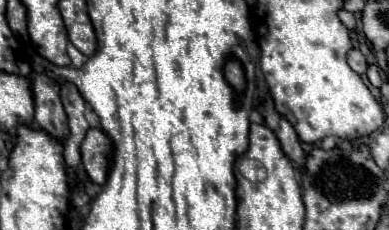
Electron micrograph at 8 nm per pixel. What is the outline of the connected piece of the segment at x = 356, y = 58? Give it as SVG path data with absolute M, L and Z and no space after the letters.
M351 49L347 53L347 63L355 73L365 73L367 71L367 61L359 49Z

